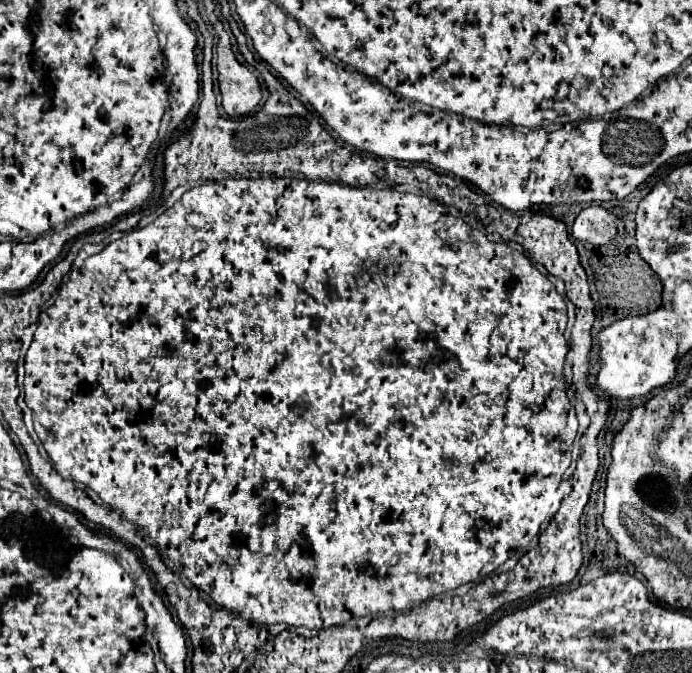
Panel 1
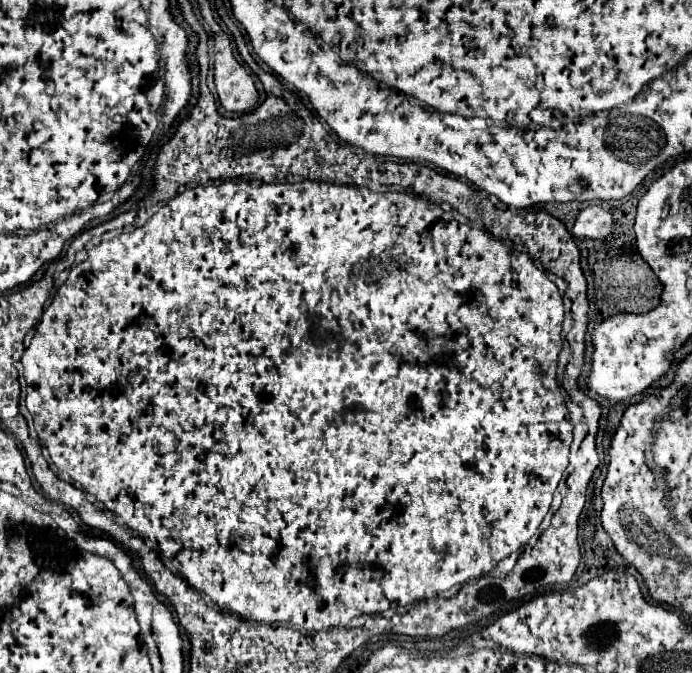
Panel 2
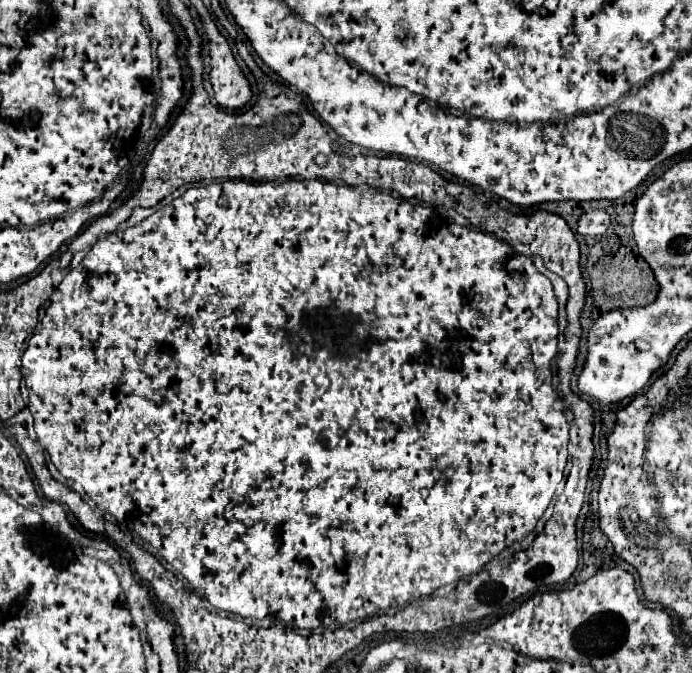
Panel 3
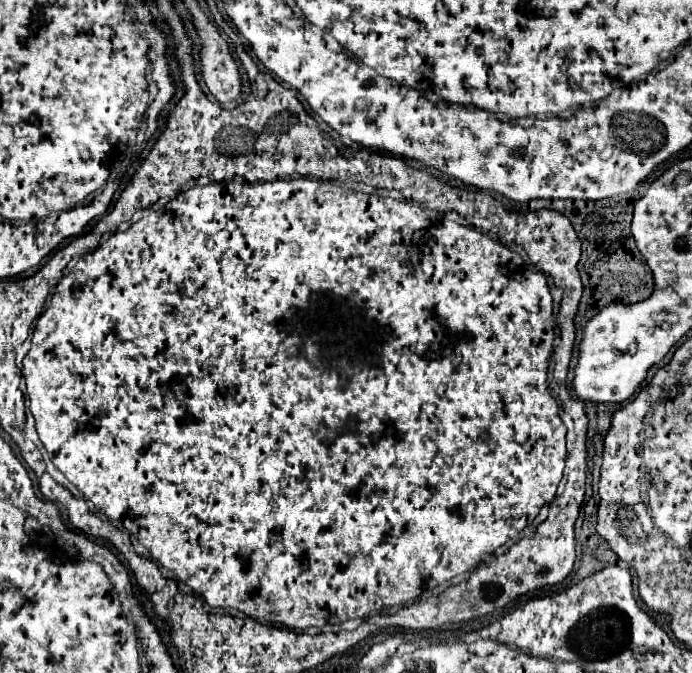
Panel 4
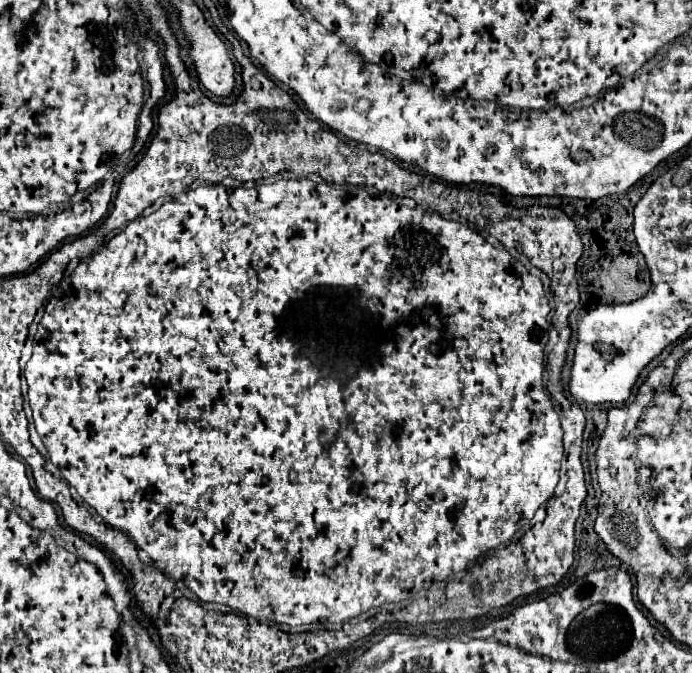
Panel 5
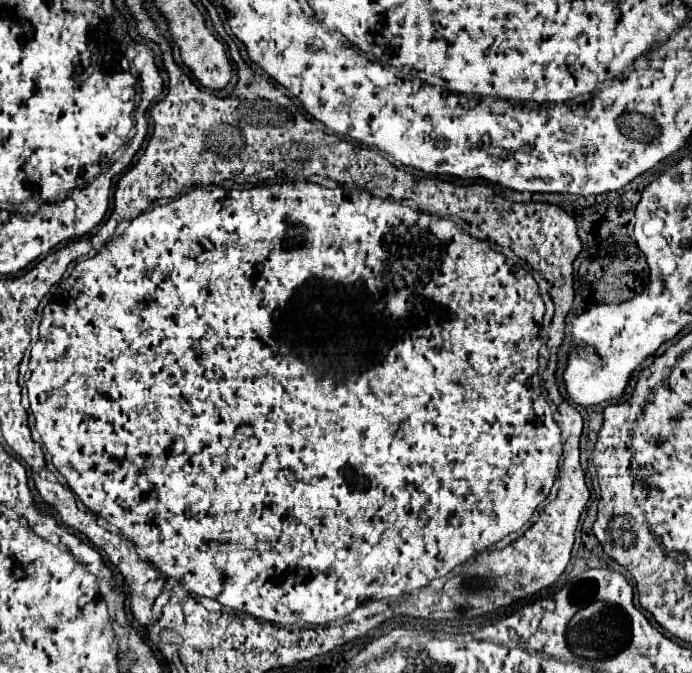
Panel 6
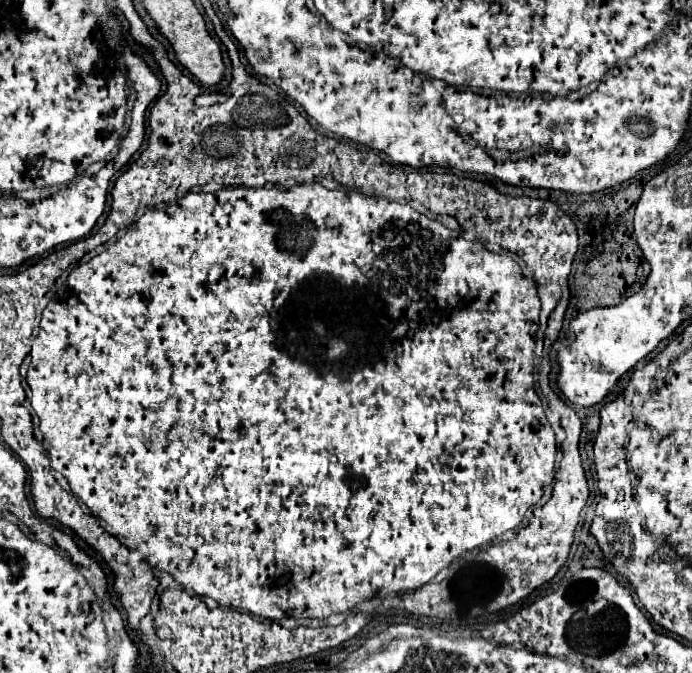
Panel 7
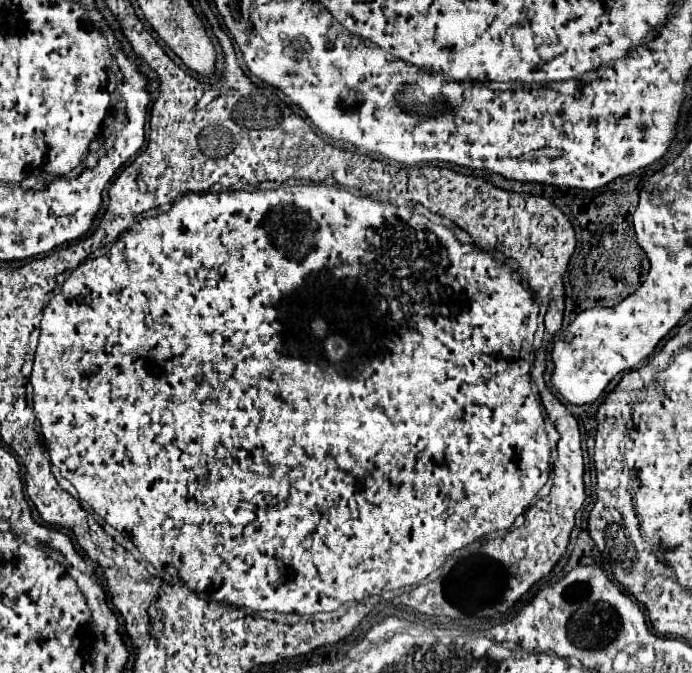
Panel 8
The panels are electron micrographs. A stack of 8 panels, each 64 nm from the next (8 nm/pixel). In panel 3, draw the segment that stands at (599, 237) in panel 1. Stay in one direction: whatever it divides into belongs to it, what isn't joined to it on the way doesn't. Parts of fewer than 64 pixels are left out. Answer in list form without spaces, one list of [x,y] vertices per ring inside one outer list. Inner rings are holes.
[[[588,210],[578,222],[578,232],[598,236],[606,232],[608,224],[610,224],[610,216],[604,210]]]

